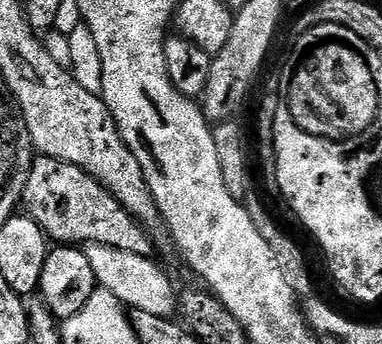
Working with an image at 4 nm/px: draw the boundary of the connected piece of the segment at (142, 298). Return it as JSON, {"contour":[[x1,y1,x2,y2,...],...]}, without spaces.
{"contour":[[89,243,83,248,84,256,94,269,94,277,99,286,110,289,114,297,125,308,142,313,154,313,154,317,172,319,174,315,174,291,168,275,155,263,155,258,138,257,134,253,122,253,122,249,110,249,106,245]]}

